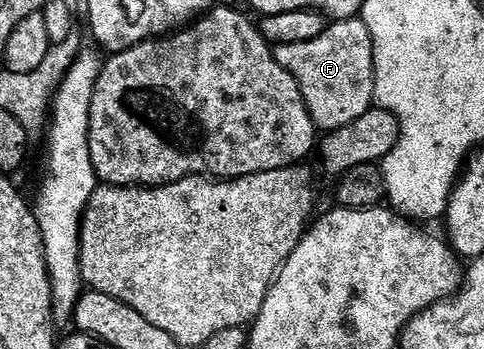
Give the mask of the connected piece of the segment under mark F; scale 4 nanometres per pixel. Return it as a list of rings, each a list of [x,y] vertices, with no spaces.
[[[338,19],[330,24],[322,35],[306,43],[285,43],[275,51],[279,65],[297,79],[314,123],[325,133],[351,125],[375,103],[373,38],[364,19]]]

